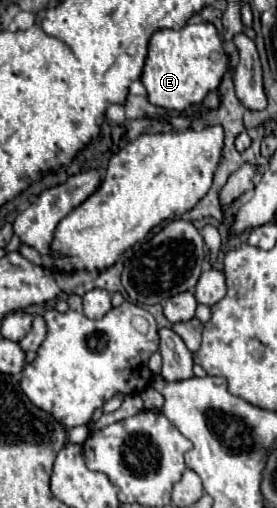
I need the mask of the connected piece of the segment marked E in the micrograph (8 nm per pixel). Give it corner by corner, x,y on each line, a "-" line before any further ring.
191,23
179,31
159,29
153,33
141,81
153,105
181,113
191,105
199,105
211,91
217,91
225,71
227,55
217,29
211,23

